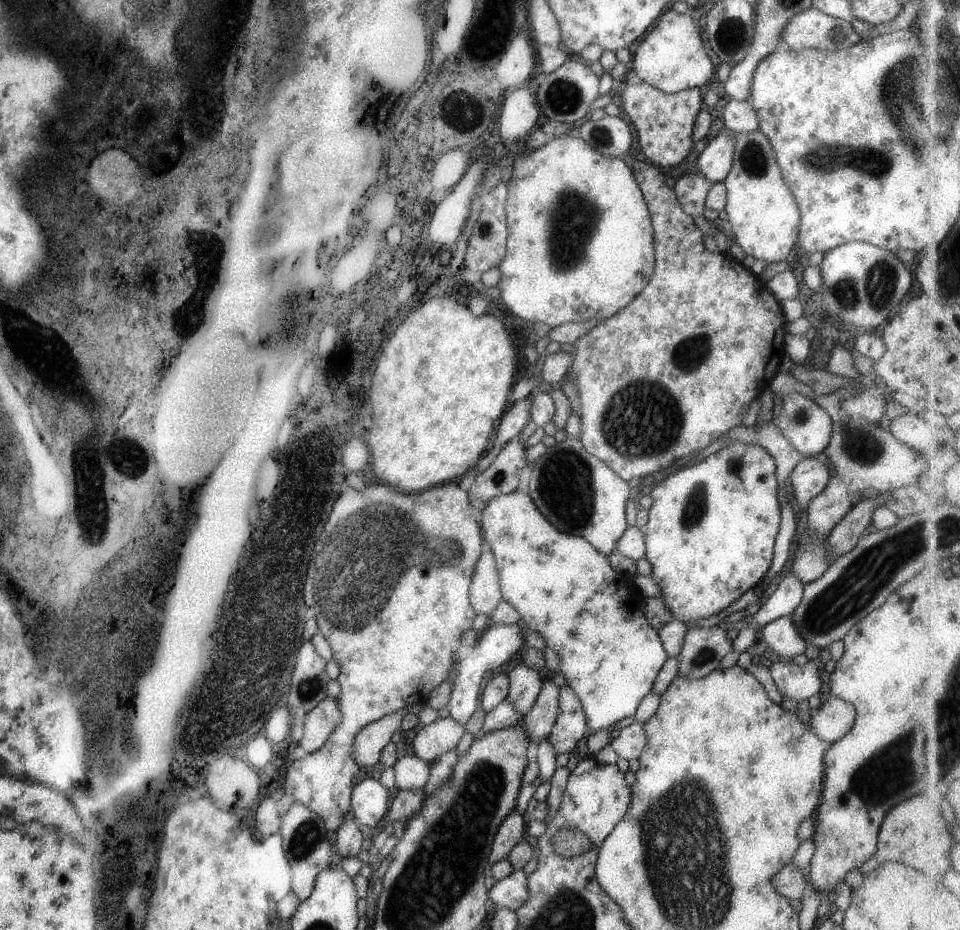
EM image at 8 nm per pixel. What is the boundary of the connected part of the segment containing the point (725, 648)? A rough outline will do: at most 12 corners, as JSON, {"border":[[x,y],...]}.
{"border":[[695,624],[676,656],[677,675],[701,678],[732,649],[725,628]]}

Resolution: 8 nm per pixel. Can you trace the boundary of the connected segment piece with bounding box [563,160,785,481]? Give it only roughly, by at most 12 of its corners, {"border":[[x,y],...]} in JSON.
{"border":[[649,162],[654,272],[573,343],[581,446],[624,481],[741,425],[780,302]]}

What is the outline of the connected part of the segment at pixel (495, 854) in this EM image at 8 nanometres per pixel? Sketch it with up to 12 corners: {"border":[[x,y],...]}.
{"border":[[515,807],[496,830],[488,863],[526,836],[526,814]]}

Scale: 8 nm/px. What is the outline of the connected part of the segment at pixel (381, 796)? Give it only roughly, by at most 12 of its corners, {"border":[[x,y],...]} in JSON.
{"border":[[379,781],[352,787],[350,810],[358,824],[374,828],[387,810]]}

